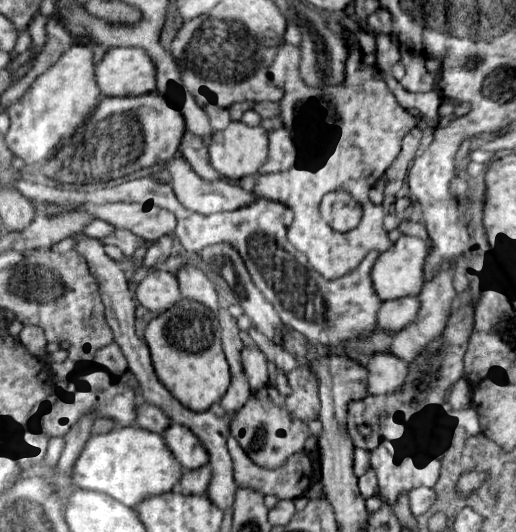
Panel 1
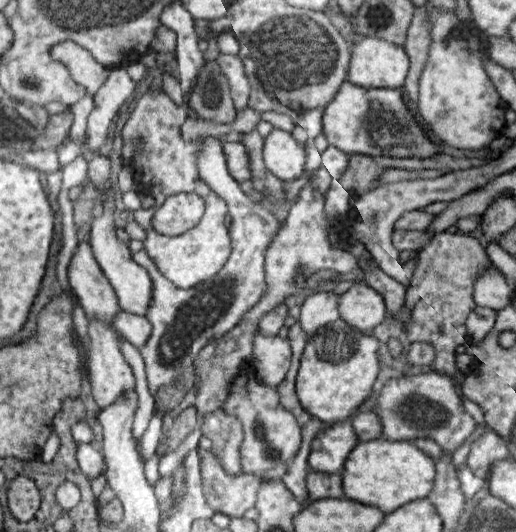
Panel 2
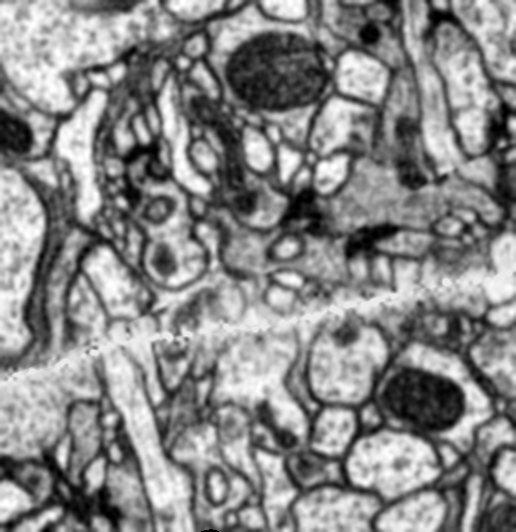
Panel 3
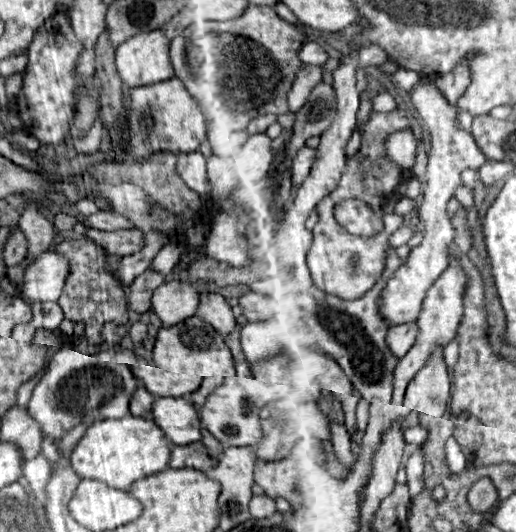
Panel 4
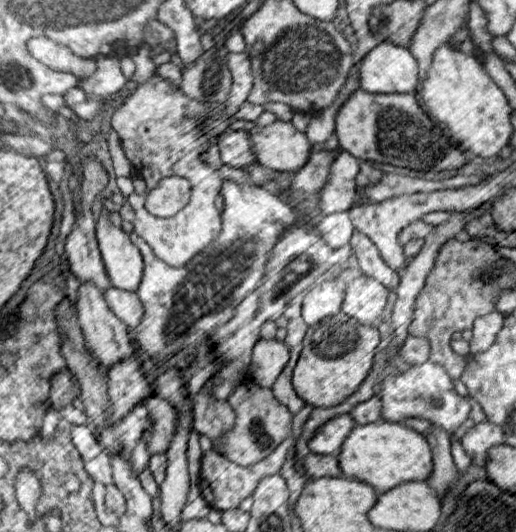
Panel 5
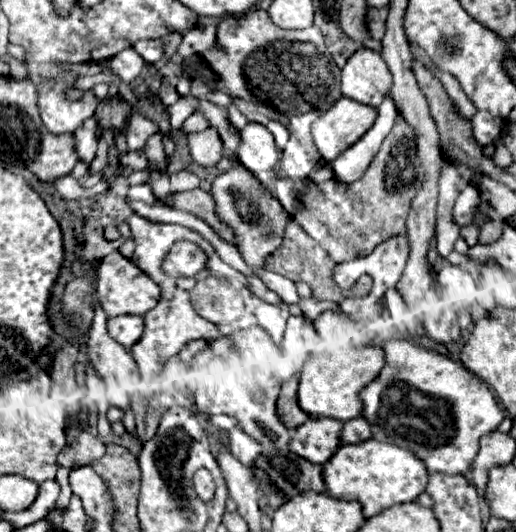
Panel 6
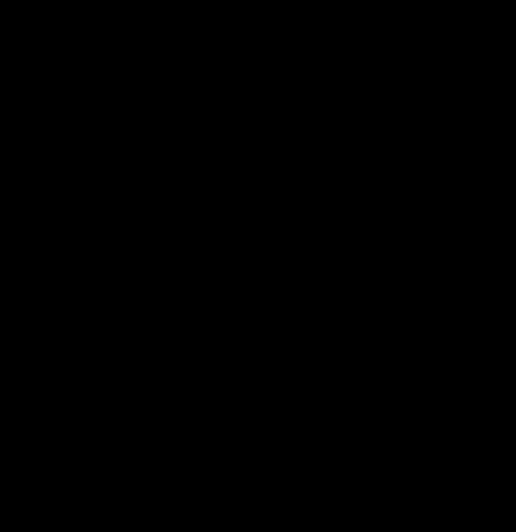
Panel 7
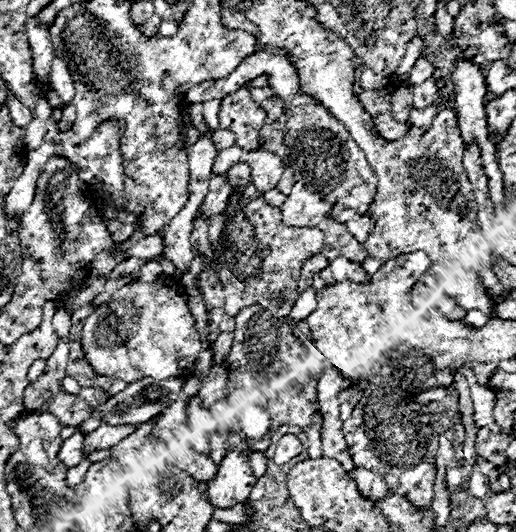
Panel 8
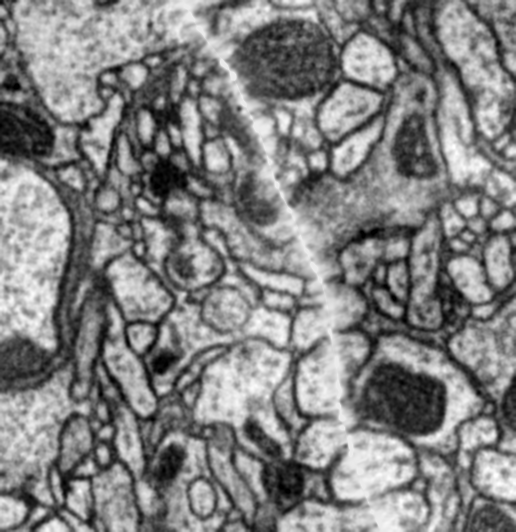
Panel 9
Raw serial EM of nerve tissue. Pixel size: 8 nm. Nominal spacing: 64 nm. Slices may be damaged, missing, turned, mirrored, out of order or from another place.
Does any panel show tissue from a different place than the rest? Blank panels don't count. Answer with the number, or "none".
8

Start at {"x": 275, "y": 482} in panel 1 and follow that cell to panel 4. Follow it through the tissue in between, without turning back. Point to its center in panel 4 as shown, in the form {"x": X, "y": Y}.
{"x": 276, "y": 480}

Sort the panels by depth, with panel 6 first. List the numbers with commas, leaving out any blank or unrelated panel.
6, 9, 3, 4, 2, 5, 1

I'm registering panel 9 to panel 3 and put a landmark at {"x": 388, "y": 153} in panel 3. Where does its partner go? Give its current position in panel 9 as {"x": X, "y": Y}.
{"x": 400, "y": 139}

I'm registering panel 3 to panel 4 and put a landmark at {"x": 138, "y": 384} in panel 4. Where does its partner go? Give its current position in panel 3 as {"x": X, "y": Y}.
{"x": 375, "y": 394}

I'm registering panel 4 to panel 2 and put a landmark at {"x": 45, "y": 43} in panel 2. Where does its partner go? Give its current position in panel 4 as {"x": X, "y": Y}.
{"x": 503, "y": 47}

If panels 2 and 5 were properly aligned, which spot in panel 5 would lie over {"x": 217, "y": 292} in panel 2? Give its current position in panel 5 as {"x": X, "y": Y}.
{"x": 213, "y": 276}

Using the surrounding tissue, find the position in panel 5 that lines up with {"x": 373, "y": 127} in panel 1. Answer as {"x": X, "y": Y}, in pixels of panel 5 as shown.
{"x": 149, "y": 124}

